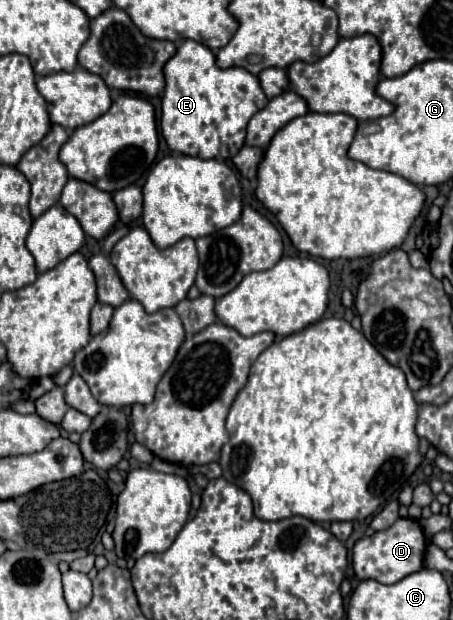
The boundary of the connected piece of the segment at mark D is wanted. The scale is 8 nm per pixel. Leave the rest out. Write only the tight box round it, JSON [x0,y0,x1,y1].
[351,518,427,584]

